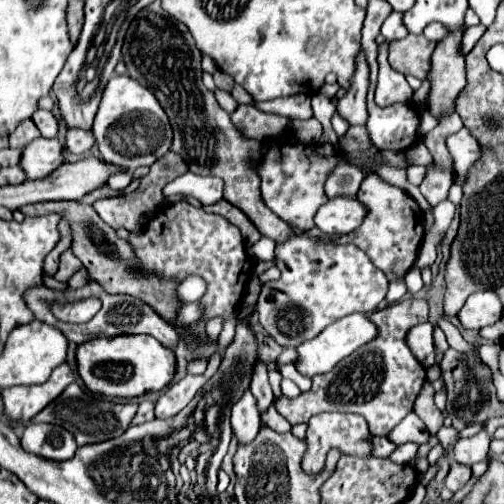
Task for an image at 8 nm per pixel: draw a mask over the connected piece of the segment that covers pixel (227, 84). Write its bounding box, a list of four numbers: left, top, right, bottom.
[213,69,234,91]

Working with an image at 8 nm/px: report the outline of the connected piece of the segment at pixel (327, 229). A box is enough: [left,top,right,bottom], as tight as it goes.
[315,196,365,234]

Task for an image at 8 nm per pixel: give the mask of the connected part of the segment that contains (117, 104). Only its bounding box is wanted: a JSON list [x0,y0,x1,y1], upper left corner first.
[93,76,173,170]

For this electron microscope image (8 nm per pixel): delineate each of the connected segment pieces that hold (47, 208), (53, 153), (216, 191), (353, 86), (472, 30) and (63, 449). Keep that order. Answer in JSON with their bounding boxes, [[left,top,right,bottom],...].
[[21,200,179,322],[19,138,63,180],[163,172,223,204],[337,48,369,124],[461,24,486,54],[21,424,77,460]]

